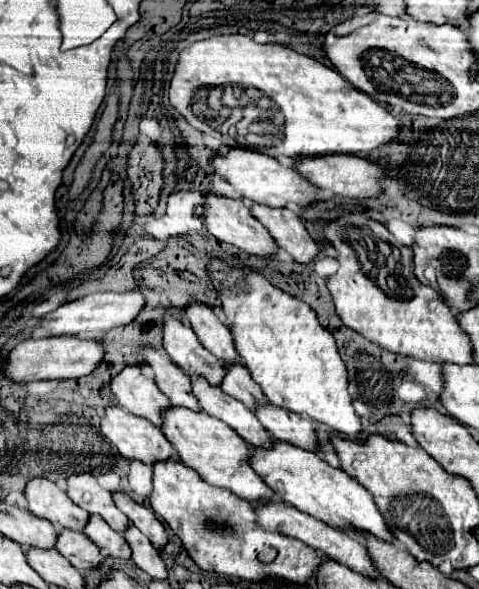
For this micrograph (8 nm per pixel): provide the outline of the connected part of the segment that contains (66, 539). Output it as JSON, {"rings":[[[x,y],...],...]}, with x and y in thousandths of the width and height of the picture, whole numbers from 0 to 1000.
{"rings":[[[140,896],[123,900],[115,930],[165,968],[203,964],[215,951],[215,944],[207,941],[207,930],[190,917],[182,917],[182,910]]]}

